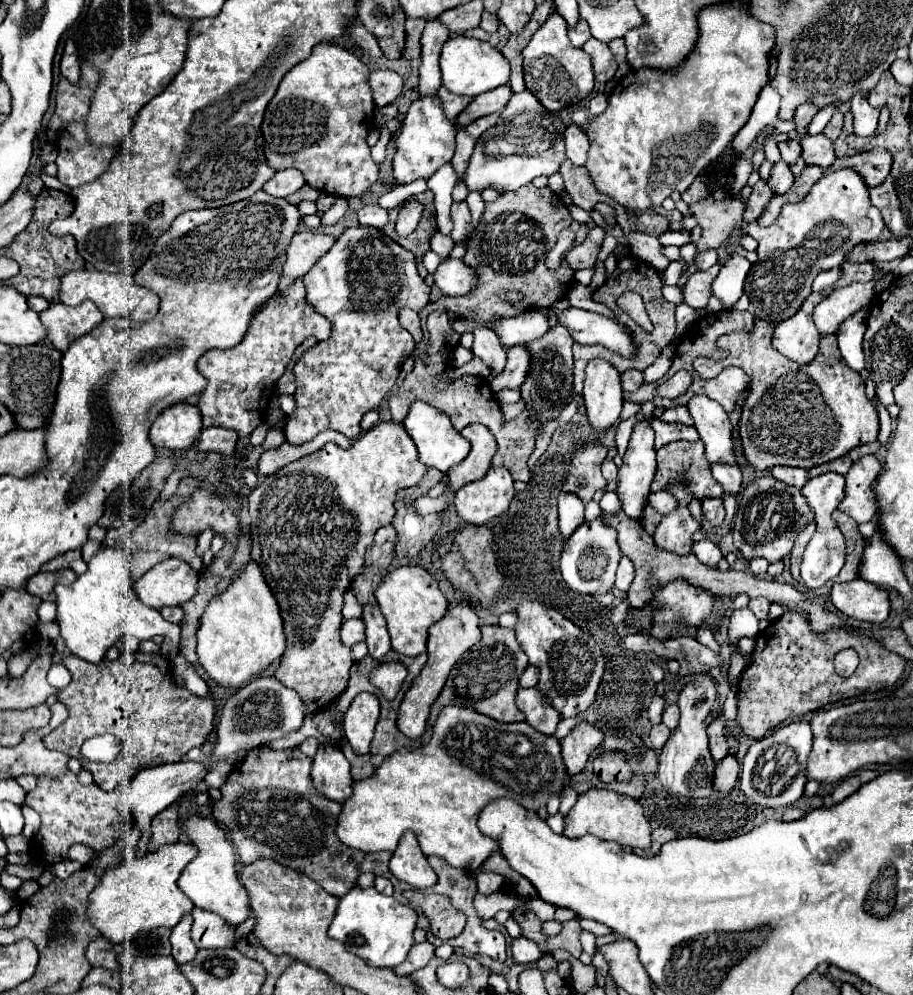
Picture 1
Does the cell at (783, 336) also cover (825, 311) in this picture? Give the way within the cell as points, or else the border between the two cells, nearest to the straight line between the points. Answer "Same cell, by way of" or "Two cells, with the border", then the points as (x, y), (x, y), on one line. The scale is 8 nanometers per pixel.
Two cells, with the border (821, 337), (812, 315), (815, 307), (827, 295)

